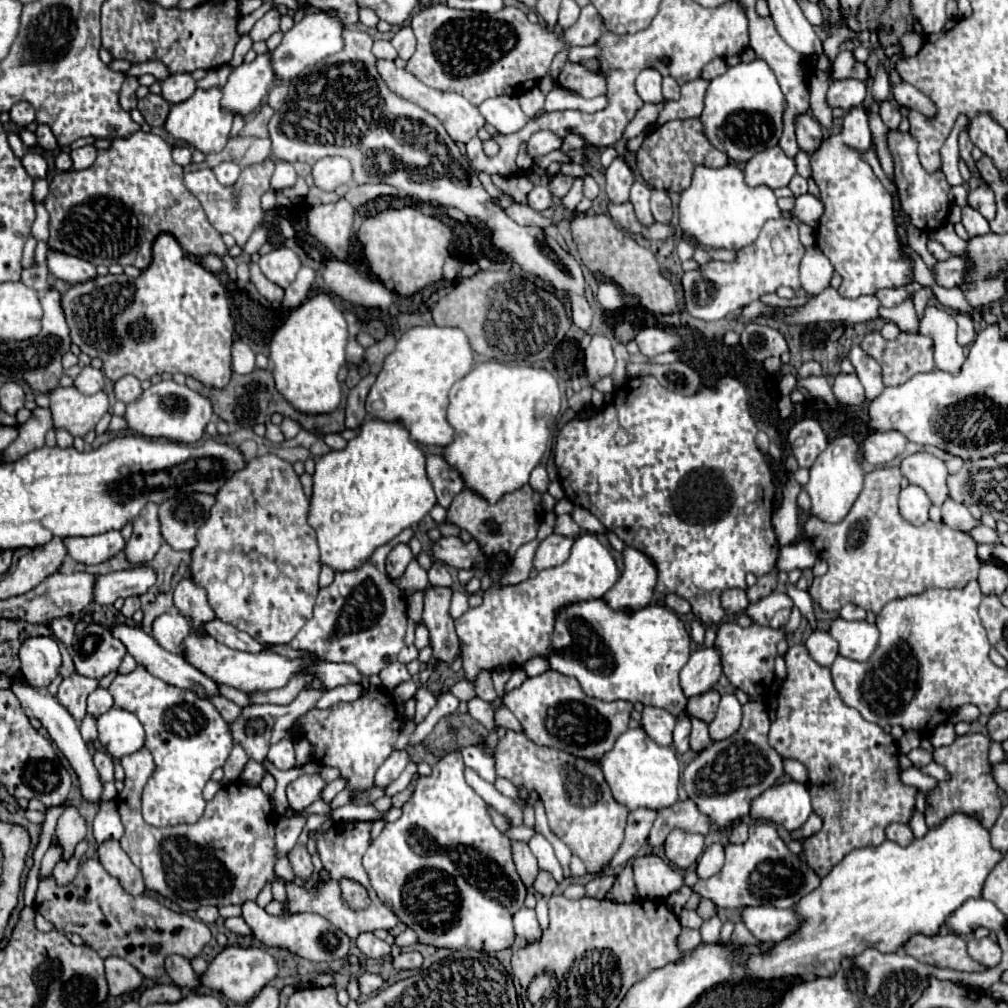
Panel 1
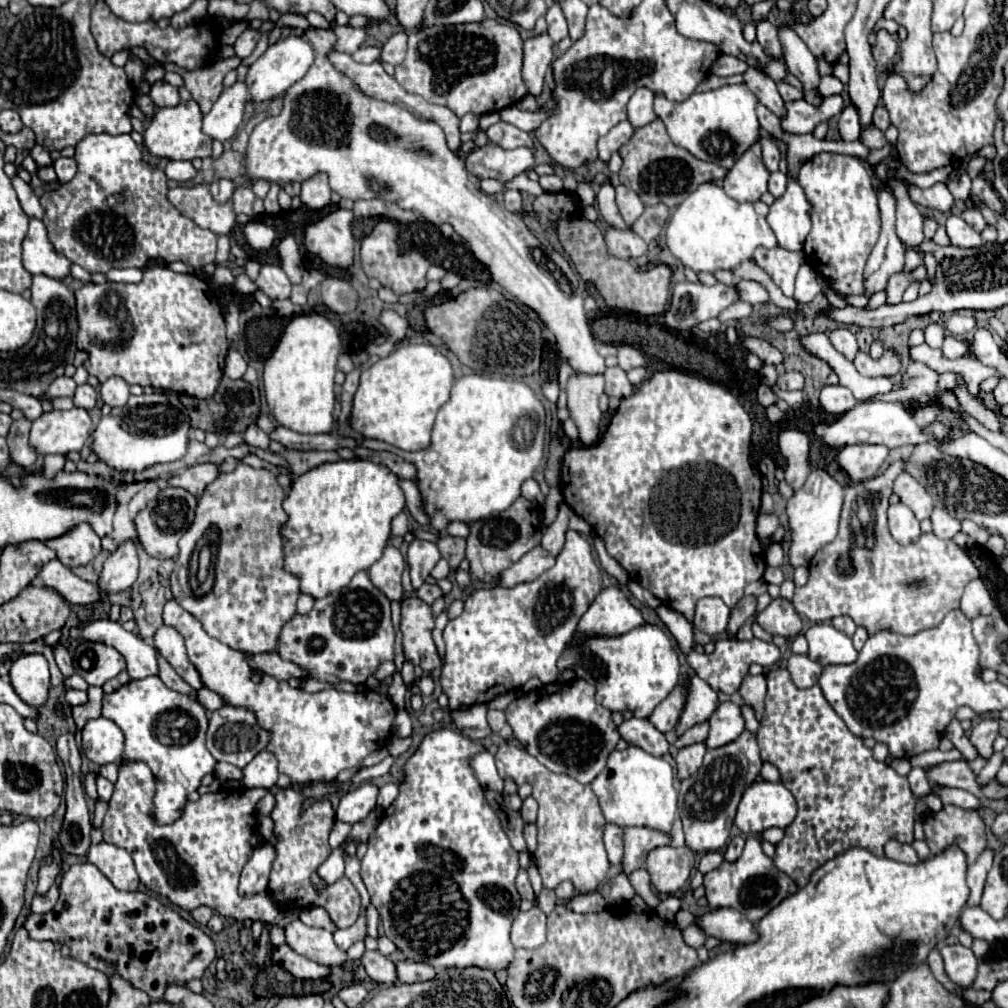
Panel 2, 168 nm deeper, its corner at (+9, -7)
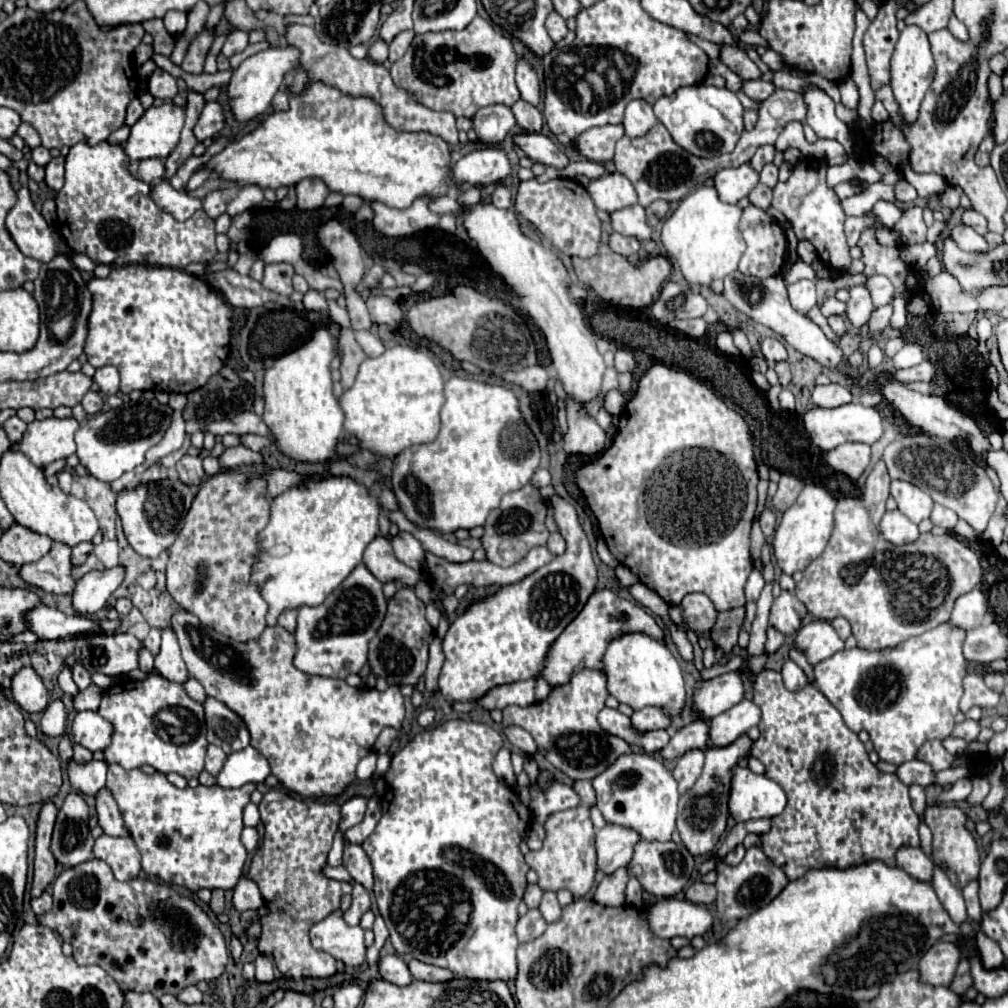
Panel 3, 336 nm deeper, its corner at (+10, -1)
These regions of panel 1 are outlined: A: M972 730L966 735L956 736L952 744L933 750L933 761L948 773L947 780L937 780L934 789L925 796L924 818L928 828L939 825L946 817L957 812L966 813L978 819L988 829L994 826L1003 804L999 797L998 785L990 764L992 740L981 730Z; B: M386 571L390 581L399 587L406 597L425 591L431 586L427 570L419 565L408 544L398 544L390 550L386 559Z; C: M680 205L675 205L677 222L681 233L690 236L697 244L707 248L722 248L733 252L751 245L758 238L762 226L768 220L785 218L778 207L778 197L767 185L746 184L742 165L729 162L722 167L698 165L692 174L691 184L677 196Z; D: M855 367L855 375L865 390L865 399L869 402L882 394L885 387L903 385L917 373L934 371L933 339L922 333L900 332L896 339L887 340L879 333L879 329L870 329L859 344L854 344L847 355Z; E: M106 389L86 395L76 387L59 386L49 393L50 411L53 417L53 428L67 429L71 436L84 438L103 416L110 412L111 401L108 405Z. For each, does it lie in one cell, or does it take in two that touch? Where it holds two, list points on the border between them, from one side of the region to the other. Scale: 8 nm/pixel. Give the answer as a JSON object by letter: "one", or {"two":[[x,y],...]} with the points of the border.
{"A":"one","B":{"two":[[414,559],[398,577],[390,579]]},"C":"one","D":{"two":[[857,345],[867,352],[880,366],[880,375],[885,386]]},"E":"one"}

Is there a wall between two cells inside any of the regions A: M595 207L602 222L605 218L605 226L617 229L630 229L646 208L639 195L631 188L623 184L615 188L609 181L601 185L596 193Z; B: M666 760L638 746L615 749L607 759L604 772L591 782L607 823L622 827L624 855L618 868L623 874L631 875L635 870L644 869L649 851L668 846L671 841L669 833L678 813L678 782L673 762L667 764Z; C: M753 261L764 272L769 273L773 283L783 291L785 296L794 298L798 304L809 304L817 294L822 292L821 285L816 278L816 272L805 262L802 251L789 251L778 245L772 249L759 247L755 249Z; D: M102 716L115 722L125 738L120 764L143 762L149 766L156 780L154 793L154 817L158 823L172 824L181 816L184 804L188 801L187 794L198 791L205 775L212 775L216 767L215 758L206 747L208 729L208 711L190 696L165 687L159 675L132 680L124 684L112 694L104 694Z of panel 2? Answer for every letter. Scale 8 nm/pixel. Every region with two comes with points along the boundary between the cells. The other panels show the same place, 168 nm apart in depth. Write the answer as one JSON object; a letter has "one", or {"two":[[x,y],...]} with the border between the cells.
{"A":{"two":[[615,188],[614,201],[618,212],[630,226]]},"B":{"two":[[622,827],[646,826],[668,833]]},"C":{"two":[[804,261],[796,273],[793,284],[793,296]]},"D":"one"}

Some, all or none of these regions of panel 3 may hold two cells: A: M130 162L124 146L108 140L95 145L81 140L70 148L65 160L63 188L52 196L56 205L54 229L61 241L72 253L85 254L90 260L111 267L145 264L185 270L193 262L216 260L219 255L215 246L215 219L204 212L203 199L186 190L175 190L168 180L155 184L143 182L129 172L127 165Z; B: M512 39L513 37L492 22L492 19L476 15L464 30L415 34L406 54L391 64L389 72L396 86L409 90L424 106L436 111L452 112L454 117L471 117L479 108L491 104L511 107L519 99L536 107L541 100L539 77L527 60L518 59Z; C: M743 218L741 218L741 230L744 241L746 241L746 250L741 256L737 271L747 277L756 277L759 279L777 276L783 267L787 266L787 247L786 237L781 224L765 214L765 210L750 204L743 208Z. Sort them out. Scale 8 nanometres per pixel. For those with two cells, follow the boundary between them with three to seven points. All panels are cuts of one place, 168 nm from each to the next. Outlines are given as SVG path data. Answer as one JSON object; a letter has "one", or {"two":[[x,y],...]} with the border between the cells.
{"A":{"two":[[154,184],[150,193],[151,198],[177,219],[187,219],[194,212],[202,209]]},"B":{"two":[[519,59],[515,66],[514,81],[521,98]]},"C":"one"}

